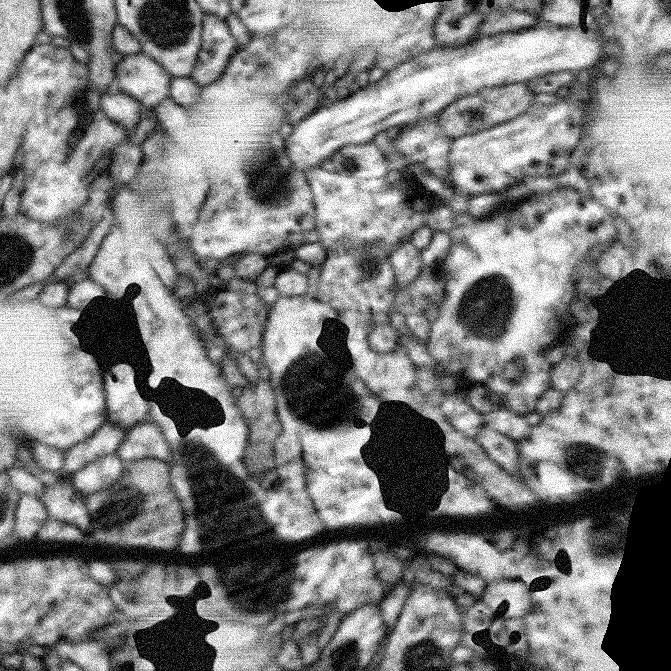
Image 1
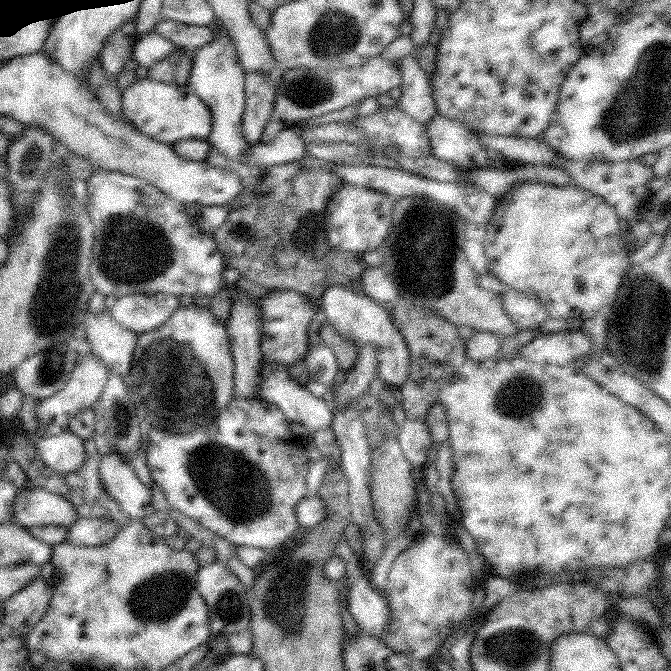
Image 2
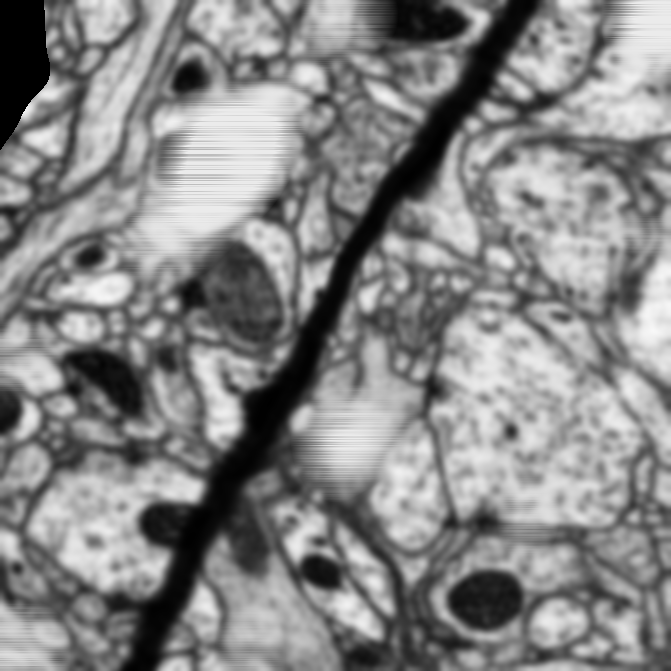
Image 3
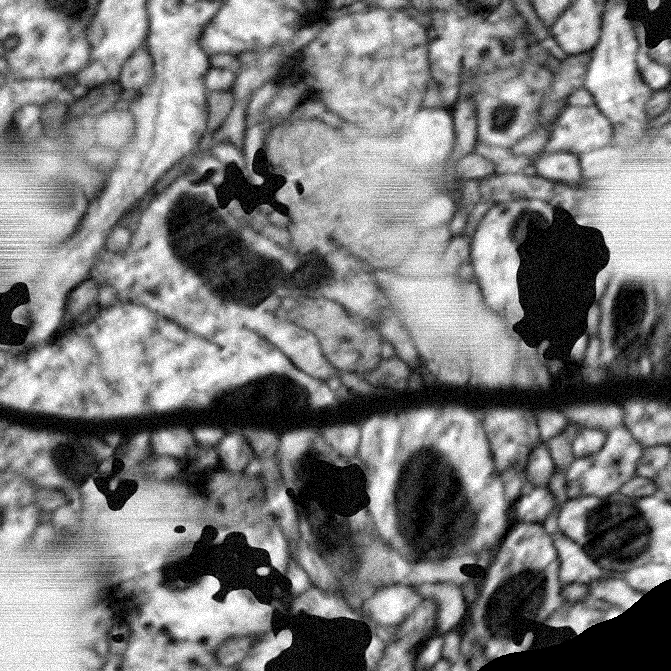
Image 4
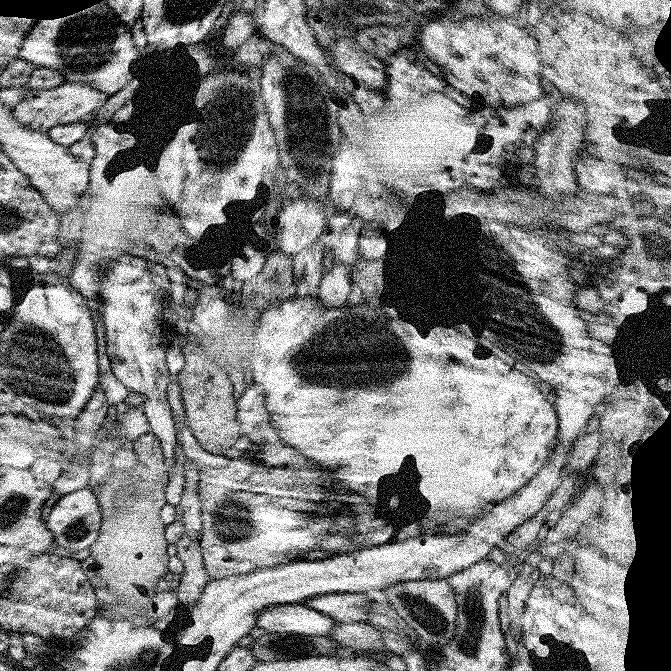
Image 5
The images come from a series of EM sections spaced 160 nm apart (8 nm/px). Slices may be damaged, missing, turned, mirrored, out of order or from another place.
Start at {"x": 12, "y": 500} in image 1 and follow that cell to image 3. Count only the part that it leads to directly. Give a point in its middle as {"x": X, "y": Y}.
{"x": 147, "y": 531}

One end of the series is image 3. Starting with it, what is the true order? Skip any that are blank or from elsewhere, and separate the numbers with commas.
3, 2, 5, 4, 1

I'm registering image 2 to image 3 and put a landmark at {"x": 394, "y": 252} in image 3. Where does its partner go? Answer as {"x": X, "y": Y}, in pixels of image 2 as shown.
{"x": 400, "y": 345}

